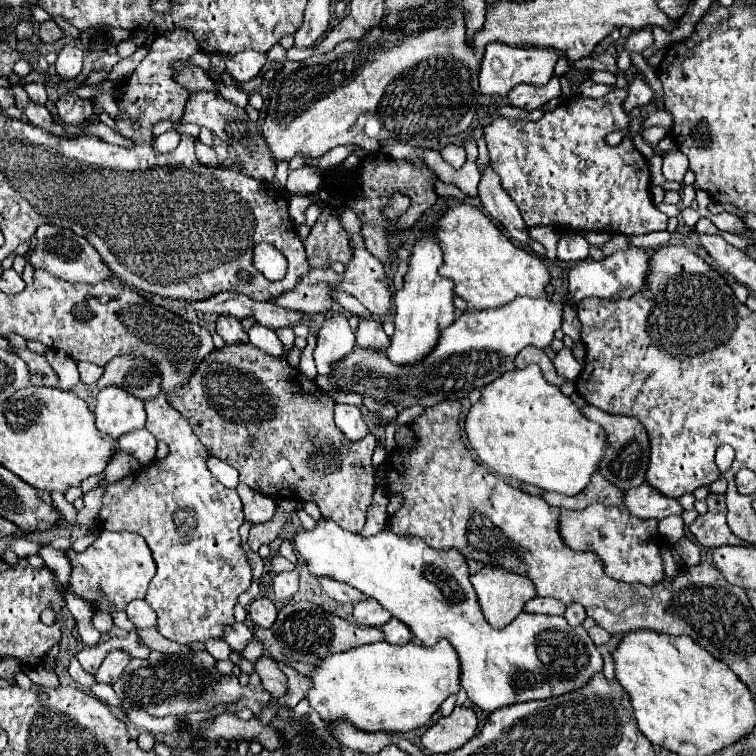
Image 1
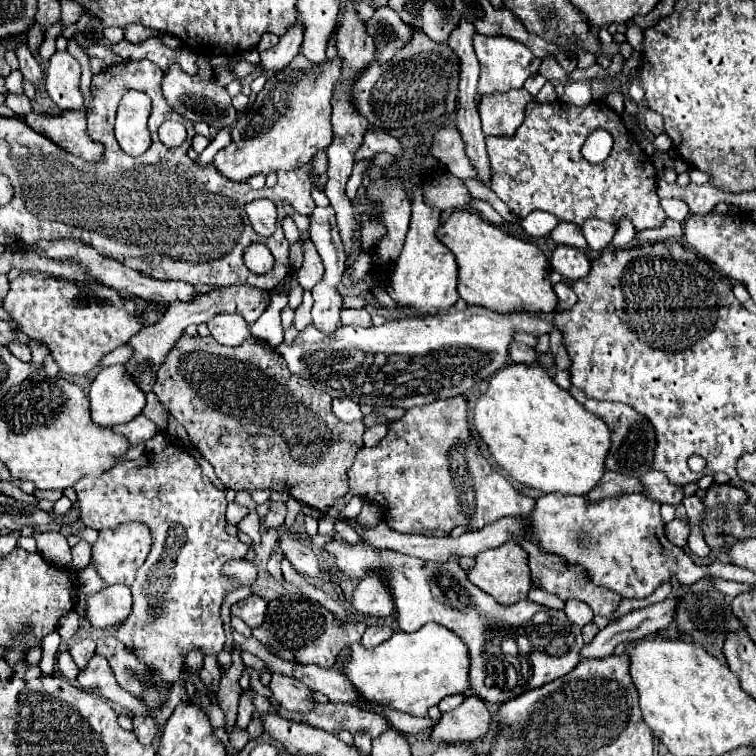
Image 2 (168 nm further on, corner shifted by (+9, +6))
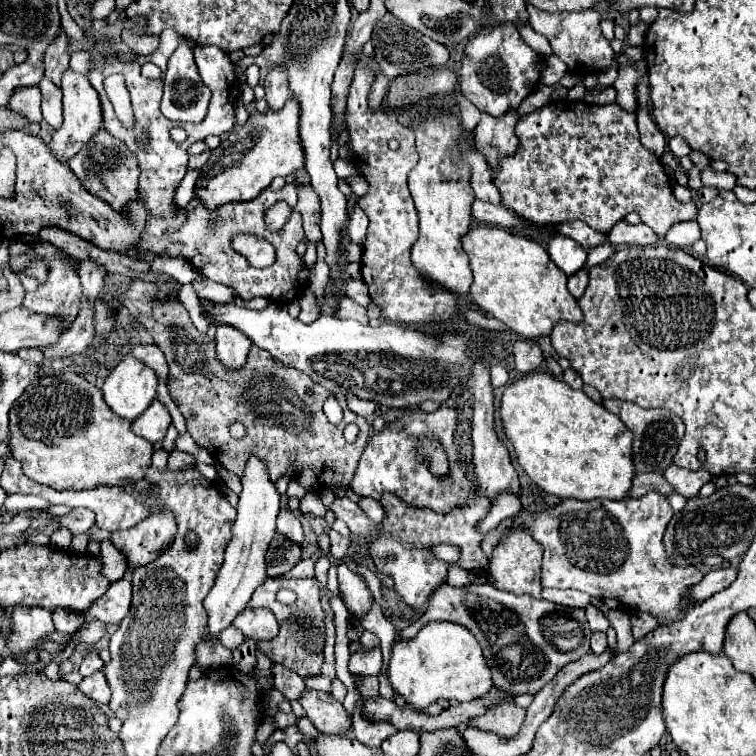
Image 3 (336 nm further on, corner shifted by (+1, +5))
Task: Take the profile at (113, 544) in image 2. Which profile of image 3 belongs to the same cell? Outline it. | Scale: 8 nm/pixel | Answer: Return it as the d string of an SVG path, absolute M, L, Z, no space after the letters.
M154 513L126 531L114 531L110 541L118 547L130 569L138 569L154 561L174 539L176 521L172 513Z

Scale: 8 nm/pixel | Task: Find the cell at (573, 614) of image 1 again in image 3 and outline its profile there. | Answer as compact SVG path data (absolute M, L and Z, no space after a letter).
M586 605L584 611L586 611L586 619L588 619L588 625L590 625L592 631L606 631L606 629L610 627L608 617L606 617L604 611L600 611L598 607L594 607L594 605Z

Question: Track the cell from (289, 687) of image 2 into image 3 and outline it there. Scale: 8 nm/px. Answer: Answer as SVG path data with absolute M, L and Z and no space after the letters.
M306 689L298 701L320 733L348 733L352 727L352 719L344 711L342 703L338 703L330 693Z

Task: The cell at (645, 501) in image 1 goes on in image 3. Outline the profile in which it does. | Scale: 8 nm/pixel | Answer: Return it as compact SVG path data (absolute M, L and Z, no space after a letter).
M670 465L664 471L664 477L674 487L674 493L680 493L686 499L696 497L698 491L702 489L702 485L712 479L712 475L706 473L706 469L688 471L688 469L678 469L676 465Z

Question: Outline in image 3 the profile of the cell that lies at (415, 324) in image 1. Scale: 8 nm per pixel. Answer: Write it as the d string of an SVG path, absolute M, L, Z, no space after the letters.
M436 117L420 123L414 133L420 161L410 171L408 187L420 217L420 237L412 247L412 263L424 281L440 285L462 299L470 291L472 269L460 237L470 229L470 205L474 201L474 193L470 189L470 169L462 165L458 147L458 139L464 135L464 129L456 117Z

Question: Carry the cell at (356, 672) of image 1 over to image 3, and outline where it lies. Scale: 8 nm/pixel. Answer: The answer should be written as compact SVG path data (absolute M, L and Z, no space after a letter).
M426 623L412 639L394 641L386 677L396 695L414 709L426 709L438 699L456 699L460 703L484 697L490 687L490 669L476 637L456 623Z

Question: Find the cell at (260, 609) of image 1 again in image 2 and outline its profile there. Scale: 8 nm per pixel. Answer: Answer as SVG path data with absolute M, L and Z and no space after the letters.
M248 596L246 600L238 602L232 606L232 614L238 616L240 620L246 622L246 626L250 628L258 628L264 622L264 614L266 614L266 600L260 596Z

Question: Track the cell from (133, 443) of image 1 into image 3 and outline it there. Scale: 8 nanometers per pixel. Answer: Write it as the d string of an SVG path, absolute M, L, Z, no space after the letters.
M154 401L150 409L146 409L146 413L142 413L138 419L132 421L132 431L138 437L148 439L150 443L162 441L168 427L170 427L170 415L160 401Z

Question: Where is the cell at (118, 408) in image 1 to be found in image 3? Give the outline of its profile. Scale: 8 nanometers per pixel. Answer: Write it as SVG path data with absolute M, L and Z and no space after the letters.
M128 355L110 371L102 385L102 393L104 401L118 417L134 421L154 401L156 385L156 373Z

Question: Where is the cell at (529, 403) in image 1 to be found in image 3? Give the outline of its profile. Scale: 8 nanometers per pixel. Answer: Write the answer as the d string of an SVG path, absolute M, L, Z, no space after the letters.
M528 373L506 387L500 419L526 475L556 497L622 499L634 477L632 433L582 389L574 391L548 373Z

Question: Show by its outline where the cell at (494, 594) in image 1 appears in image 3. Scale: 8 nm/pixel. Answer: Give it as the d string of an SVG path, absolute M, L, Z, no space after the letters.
M526 531L510 533L506 541L502 541L488 563L488 583L500 591L508 591L514 595L532 595L540 597L540 565L542 565L542 545L534 543Z

